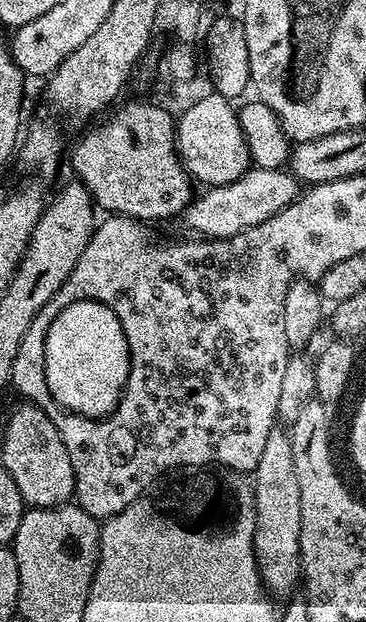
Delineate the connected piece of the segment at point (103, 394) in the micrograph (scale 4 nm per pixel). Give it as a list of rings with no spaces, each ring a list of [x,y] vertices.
[[[80,300],[52,322],[44,342],[44,370],[52,398],[64,411],[104,419],[117,408],[129,380],[130,350],[118,316],[106,304]]]

